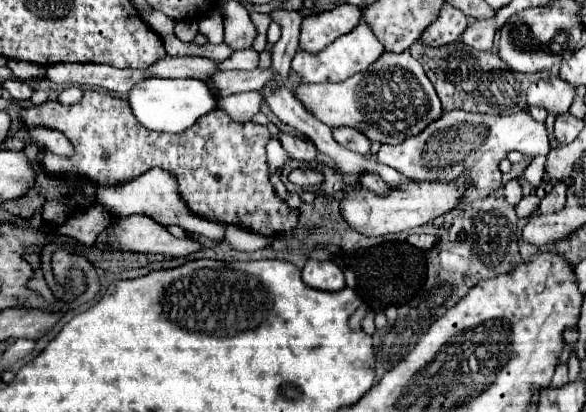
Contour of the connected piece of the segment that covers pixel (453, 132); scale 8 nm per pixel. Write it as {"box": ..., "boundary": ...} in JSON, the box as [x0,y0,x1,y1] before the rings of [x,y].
{"box":[377,111,549,203],"boundary":[[[467,111],[443,113],[437,121],[427,125],[419,135],[409,137],[401,145],[383,145],[377,153],[377,161],[389,165],[413,181],[451,181],[459,175],[469,175],[473,185],[465,193],[465,203],[487,197],[491,191],[501,187],[499,161],[505,159],[509,151],[519,151],[529,157],[549,153],[549,137],[545,123],[535,121],[527,111],[497,117]]]}

